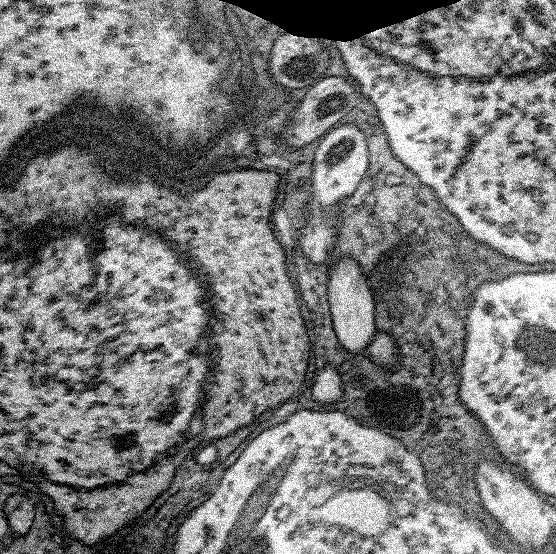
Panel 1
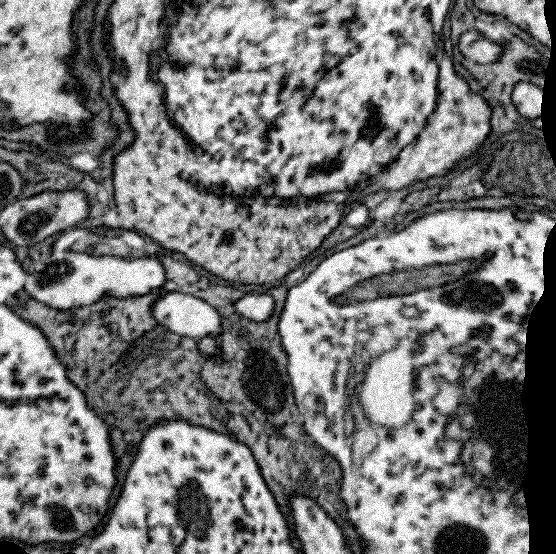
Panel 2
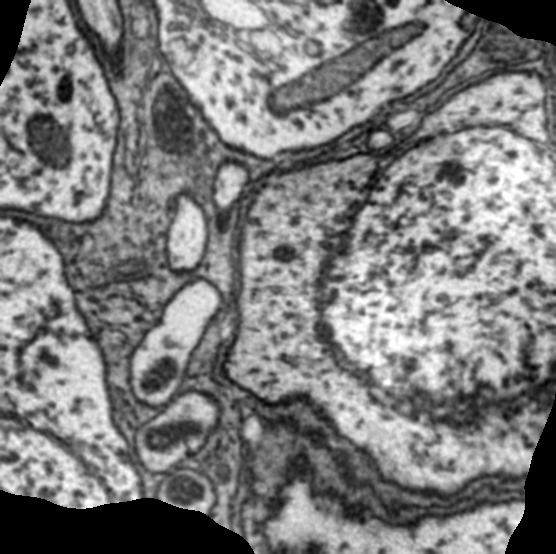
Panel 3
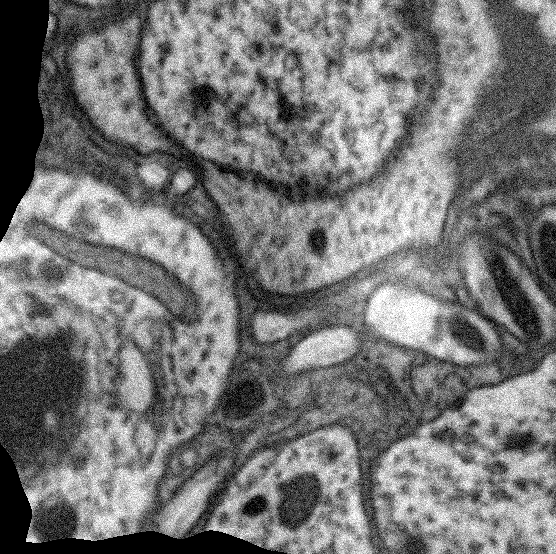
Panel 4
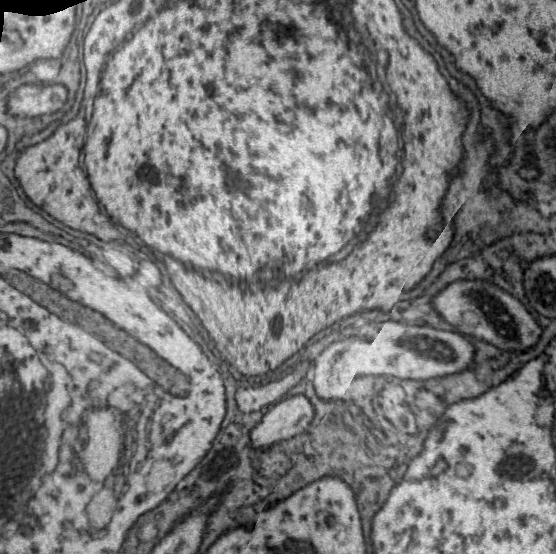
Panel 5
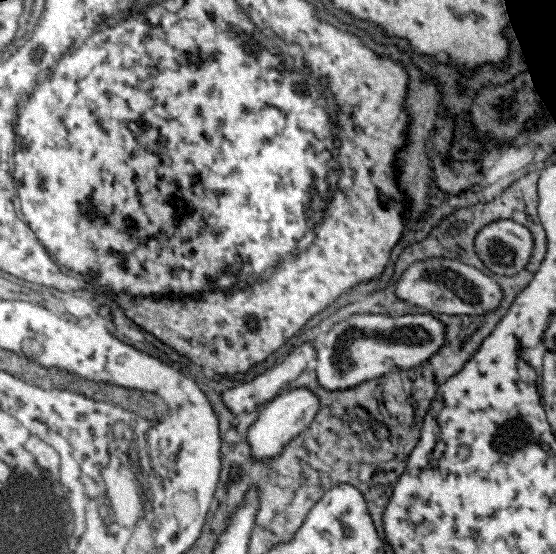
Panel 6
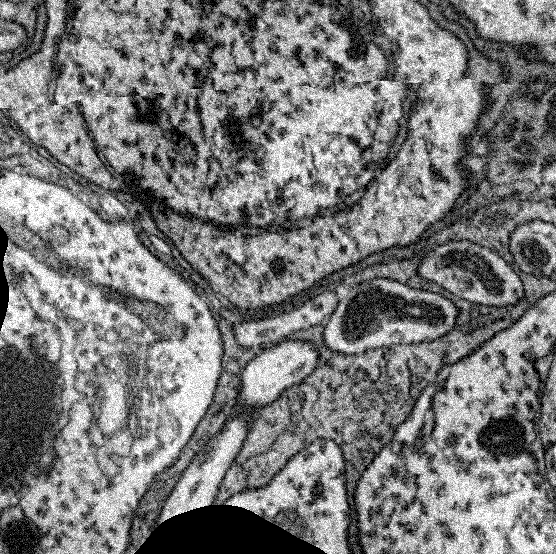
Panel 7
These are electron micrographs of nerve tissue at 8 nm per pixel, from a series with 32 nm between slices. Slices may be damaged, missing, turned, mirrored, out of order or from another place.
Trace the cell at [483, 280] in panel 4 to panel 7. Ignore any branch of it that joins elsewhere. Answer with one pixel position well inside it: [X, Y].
[471, 272]

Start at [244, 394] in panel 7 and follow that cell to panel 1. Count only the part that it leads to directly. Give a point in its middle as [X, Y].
[350, 299]

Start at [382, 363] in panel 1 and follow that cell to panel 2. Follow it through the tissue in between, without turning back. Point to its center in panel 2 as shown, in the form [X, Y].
[208, 345]

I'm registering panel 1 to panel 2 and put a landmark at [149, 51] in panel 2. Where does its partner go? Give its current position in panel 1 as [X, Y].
[93, 202]

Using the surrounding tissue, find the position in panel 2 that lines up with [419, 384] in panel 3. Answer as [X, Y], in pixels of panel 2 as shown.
[168, 49]

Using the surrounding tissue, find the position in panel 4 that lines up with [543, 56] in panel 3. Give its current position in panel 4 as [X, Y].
[51, 55]

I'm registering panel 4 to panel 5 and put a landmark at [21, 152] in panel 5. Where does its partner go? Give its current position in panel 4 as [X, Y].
[70, 37]

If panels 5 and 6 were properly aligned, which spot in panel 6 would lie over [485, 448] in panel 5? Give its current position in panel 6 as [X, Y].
[478, 425]

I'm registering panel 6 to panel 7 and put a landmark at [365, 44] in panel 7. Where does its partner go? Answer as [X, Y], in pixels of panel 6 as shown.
[309, 84]

